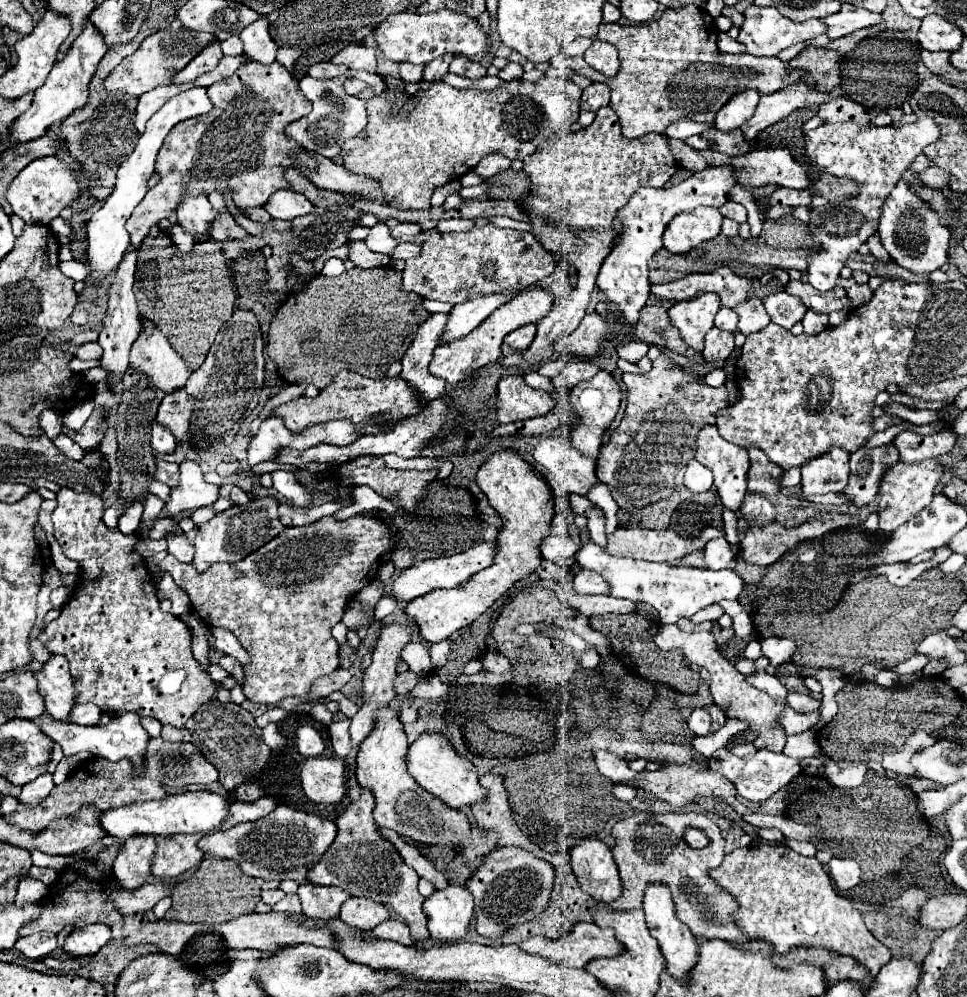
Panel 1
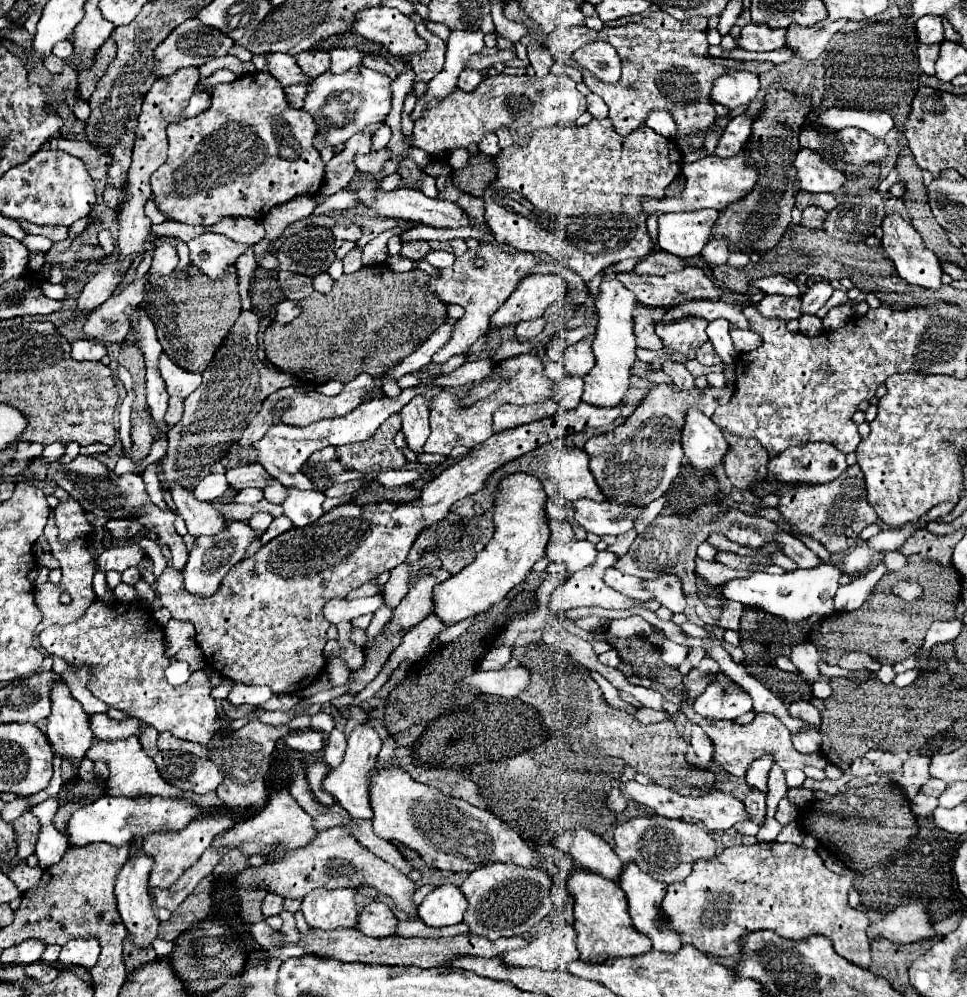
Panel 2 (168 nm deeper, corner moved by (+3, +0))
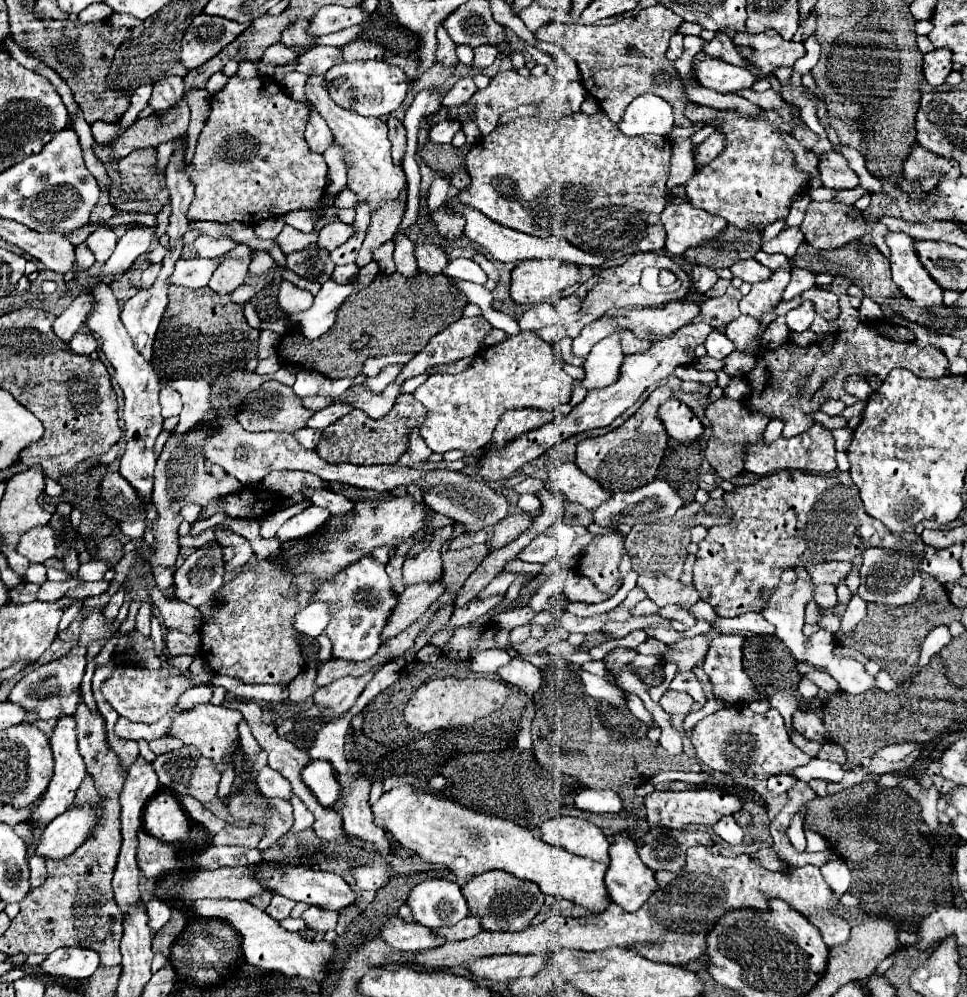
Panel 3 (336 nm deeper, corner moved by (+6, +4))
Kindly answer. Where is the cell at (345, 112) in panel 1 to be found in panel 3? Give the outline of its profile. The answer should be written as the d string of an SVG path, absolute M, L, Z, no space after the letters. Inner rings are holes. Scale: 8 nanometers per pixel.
M387 61L341 63L341 65L331 67L325 73L327 83L331 83L331 79L339 79L339 77L343 77L343 83L339 87L329 89L331 99L337 105L351 107L359 115L367 115L367 117L381 117L381 115L393 113L401 105L401 101L405 99L405 93L409 87L409 79L405 77L405 73L397 65L391 65ZM349 101L351 101L351 105L349 105Z

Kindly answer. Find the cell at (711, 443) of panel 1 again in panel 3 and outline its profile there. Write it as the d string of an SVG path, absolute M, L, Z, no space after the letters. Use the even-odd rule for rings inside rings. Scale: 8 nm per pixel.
M675 397L667 399L661 407L659 407L659 417L663 419L663 425L667 429L667 433L679 441L679 443L695 443L703 437L703 423L695 417L695 413L681 401L677 401Z

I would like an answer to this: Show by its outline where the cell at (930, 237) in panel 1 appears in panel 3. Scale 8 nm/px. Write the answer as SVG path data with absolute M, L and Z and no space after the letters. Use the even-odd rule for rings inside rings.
M889 231L885 235L885 243L891 249L891 273L893 273L893 281L903 291L903 295L907 295L919 307L939 305L943 301L943 289L939 289L939 283L935 283L931 279L931 275L927 273L927 269L923 267L923 263L919 263L919 255L915 255L915 239L911 235L903 233L903 231L901 233Z

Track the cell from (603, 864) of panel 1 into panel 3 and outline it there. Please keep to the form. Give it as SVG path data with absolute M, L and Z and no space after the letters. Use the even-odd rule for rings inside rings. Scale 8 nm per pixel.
M557 817L545 821L541 827L541 839L557 845L573 855L587 857L609 865L609 843L599 827L575 817Z

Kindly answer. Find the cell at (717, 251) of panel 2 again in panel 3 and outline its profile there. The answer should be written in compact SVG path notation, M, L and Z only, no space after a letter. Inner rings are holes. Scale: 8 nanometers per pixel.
M695 265L693 273L691 273L691 279L693 279L693 289L699 291L699 293L705 293L717 283L719 277L717 277L715 269L703 267L703 265Z

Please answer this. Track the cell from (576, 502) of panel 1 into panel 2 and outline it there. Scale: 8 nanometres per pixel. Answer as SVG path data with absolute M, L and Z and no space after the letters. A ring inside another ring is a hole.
M574 501L574 519L594 535L622 535L636 525L642 511L642 507L624 507L610 501Z

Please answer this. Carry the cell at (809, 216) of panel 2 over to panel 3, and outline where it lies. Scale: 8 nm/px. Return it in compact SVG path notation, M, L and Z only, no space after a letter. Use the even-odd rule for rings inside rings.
M811 201L801 223L805 241L819 249L835 249L861 239L865 223L847 217L847 209L847 205L837 201Z

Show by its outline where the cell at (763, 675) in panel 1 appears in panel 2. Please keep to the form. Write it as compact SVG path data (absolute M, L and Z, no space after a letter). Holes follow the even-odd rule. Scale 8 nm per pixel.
M633 675L628 677L627 680L634 685L651 688L660 692L664 698L677 704L681 712L685 714L688 719L694 723L698 723L698 725L704 729L704 733L710 737L712 745L714 745L714 759L716 759L716 761L722 765L722 769L724 769L726 773L730 773L730 775L744 777L746 771L748 771L748 767L750 767L750 763L756 761L756 759L760 759L762 755L772 755L774 761L776 761L776 765L778 765L782 771L788 771L788 769L802 769L802 767L806 767L806 765L824 769L824 767L828 765L826 757L822 757L822 755L800 755L798 751L794 751L794 747L792 747L792 743L790 743L790 731L786 729L785 725L782 725L780 719L776 719L776 717L770 715L770 713L758 713L756 719L754 719L752 723L748 723L748 725L740 725L740 723L736 723L736 721L714 721L714 719L700 717L692 706L688 705L686 701L680 701L678 697L672 695L666 687L655 679Z

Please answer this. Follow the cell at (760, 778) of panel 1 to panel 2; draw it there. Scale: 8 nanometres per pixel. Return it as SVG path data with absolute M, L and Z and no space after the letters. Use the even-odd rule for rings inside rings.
M752 789L746 799L744 799L744 807L746 807L746 813L748 813L748 819L762 825L764 823L764 815L766 815L766 797Z

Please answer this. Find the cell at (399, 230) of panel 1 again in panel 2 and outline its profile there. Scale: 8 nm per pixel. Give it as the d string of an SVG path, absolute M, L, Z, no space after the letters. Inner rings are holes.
M414 241L414 243L402 245L402 255L412 261L422 261L430 251L432 251L432 247L426 241Z

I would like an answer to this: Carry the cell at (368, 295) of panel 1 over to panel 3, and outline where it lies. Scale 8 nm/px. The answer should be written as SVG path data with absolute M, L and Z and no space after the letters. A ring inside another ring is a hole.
M419 271L415 277L405 277L401 273L379 273L369 285L363 285L355 295L349 295L343 301L343 307L339 307L339 315L335 319L335 327L327 331L327 335L321 335L321 339L307 339L305 335L299 335L299 331L289 329L287 335L283 335L277 355L285 365L297 367L297 369L309 369L323 373L325 377L357 377L361 373L363 361L369 357L381 357L381 355L393 355L393 353L419 353L433 335L449 327L455 319L461 317L463 307L467 305L467 297L447 281L445 275L427 275L425 271Z

